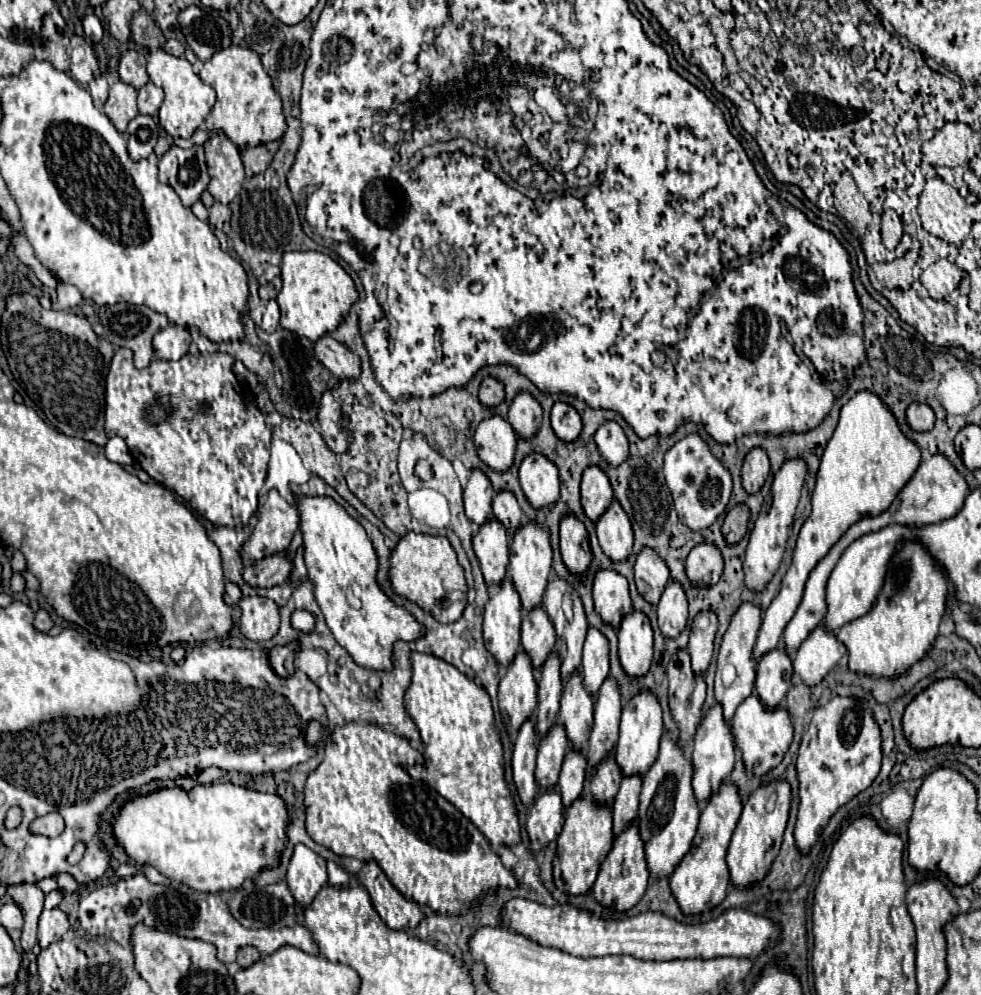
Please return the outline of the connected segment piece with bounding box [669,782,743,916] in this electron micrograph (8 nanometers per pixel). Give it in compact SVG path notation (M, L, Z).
M723 782L719 794L715 794L705 810L701 812L699 828L693 838L689 854L681 860L681 864L675 868L675 872L669 878L671 892L685 916L691 914L701 914L703 910L711 910L719 906L725 896L727 896L727 886L729 886L729 870L727 870L727 846L733 834L733 828L737 828L737 820L741 816L741 798L737 788L731 782Z

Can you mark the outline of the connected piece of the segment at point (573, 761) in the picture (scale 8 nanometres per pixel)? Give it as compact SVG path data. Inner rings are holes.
M571 750L565 756L563 768L561 768L561 776L559 776L559 782L557 782L557 790L561 794L563 808L569 808L569 804L573 804L573 800L577 800L577 796L583 794L585 766L587 766L585 752Z

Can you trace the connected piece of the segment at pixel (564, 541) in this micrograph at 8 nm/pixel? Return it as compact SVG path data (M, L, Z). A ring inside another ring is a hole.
M575 516L561 520L561 556L567 570L575 576L585 576L593 560L585 526Z

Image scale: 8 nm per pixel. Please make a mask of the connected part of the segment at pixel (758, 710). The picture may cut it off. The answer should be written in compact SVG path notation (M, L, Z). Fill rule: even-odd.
M751 694L737 708L737 712L731 720L731 728L733 728L735 746L741 750L741 760L745 764L745 770L755 776L765 776L771 768L779 766L779 762L783 760L783 756L793 740L793 726L791 726L787 708L767 710L755 694Z

